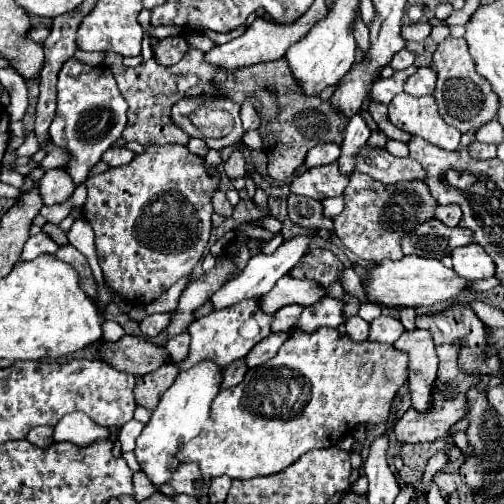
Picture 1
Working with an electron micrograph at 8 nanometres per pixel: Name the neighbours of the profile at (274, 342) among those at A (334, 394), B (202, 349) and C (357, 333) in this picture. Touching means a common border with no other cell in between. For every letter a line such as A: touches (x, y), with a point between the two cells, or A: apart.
A: touches (272, 356)
B: touches (256, 344)
C: apart

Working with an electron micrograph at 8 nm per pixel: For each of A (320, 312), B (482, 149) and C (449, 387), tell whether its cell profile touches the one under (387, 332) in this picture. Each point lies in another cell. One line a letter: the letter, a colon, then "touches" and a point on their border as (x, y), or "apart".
A: apart
B: apart
C: apart

